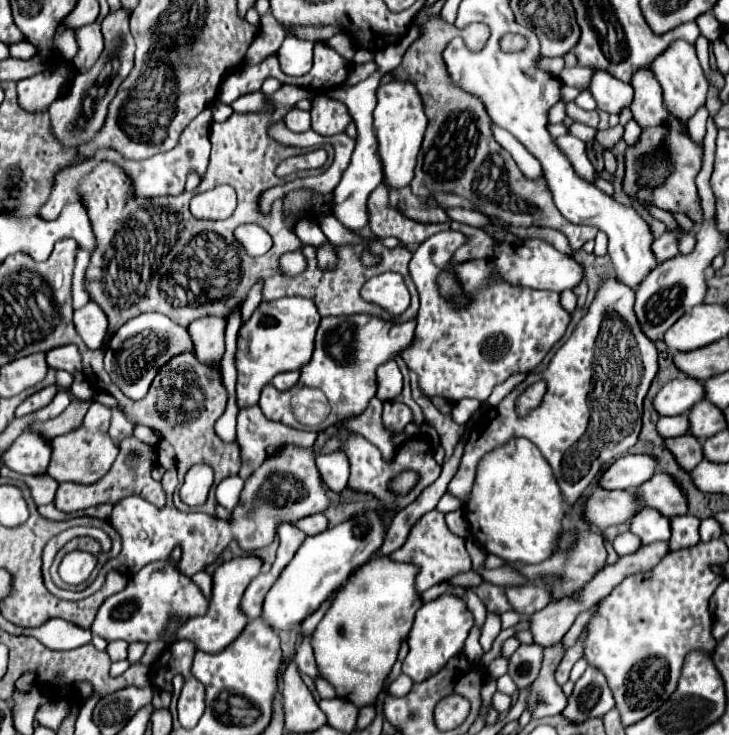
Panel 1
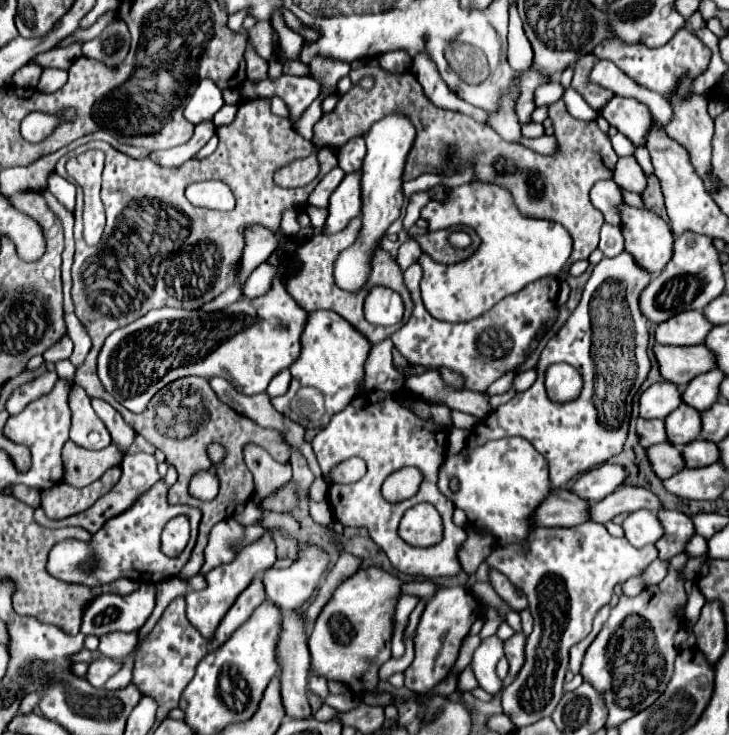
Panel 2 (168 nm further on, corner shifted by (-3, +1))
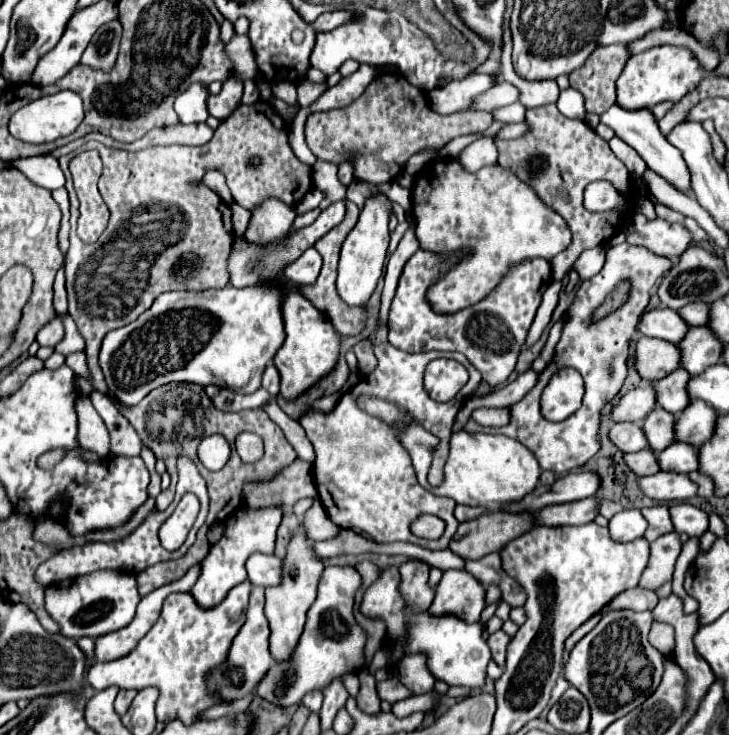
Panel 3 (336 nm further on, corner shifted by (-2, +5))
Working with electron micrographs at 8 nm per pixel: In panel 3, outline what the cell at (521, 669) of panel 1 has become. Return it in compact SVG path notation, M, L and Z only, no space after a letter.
M496 631L488 637L488 645L492 649L492 659L504 667L504 659L506 659L506 649L508 649L508 643L510 643L510 635L506 635L504 631Z

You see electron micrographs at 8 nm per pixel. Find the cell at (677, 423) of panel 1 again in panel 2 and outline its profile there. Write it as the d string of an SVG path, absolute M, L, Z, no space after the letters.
M637 419L637 435L639 435L639 445L641 447L651 447L655 443L665 441L665 425L661 419Z

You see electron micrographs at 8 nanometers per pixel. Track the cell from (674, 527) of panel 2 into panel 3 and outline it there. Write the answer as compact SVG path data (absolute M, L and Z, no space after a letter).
M656 505L656 507L646 507L642 509L642 515L646 517L648 521L648 529L644 533L644 537L652 543L654 539L658 539L660 535L666 535L666 533L672 533L674 527L672 527L672 519L668 515L668 507L666 505Z

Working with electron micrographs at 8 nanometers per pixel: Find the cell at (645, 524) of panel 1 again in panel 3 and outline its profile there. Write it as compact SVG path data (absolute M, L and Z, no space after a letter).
M626 509L626 511L616 513L610 519L608 529L610 529L612 539L616 539L620 543L628 543L628 541L644 535L644 531L648 529L648 521L644 519L644 515L638 509Z

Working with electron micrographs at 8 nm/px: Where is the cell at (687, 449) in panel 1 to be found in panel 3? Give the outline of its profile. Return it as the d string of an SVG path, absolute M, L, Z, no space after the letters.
M644 449L644 451L636 451L636 453L626 453L624 459L626 459L628 467L630 467L636 475L640 475L640 477L644 477L644 475L654 475L654 473L660 471L660 467L658 467L658 463L656 463L654 451Z

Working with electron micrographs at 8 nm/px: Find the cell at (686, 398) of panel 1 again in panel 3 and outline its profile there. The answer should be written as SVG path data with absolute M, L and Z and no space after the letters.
M652 385L636 387L630 393L626 393L614 407L614 421L642 423L644 415L648 415L648 411L654 409L656 409L656 391L652 391Z

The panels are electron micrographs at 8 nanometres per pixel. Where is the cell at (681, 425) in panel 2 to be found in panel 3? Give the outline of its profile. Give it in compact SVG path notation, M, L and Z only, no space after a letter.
M656 407L646 419L644 419L644 433L650 443L650 449L654 453L664 451L668 445L674 443L674 427L676 427L676 415L670 411L662 411L662 407Z

